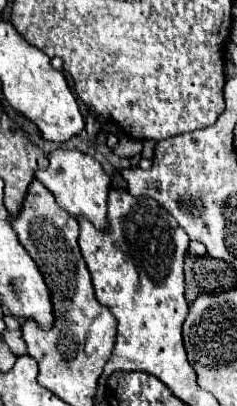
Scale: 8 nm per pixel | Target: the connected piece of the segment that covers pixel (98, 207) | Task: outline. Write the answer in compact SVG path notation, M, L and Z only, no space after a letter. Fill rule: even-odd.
M55 149L47 155L49 167L37 169L35 179L39 179L57 199L65 211L73 217L87 217L97 229L107 229L107 191L109 191L109 175L101 169L99 161L91 155L85 155L75 149Z

